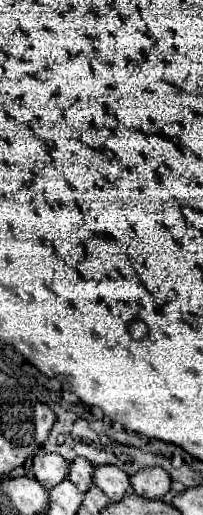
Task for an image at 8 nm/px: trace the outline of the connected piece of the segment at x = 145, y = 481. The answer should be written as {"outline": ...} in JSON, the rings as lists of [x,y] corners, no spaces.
{"outline":[[[144,467],[130,477],[136,495],[146,499],[160,499],[170,489],[170,477],[162,467]]]}

